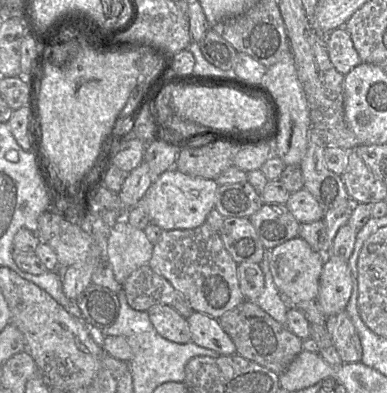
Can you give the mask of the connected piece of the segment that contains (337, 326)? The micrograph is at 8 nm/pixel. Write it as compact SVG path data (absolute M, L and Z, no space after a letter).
M344 310L327 317L325 326L343 363L360 362L362 345L348 313Z

